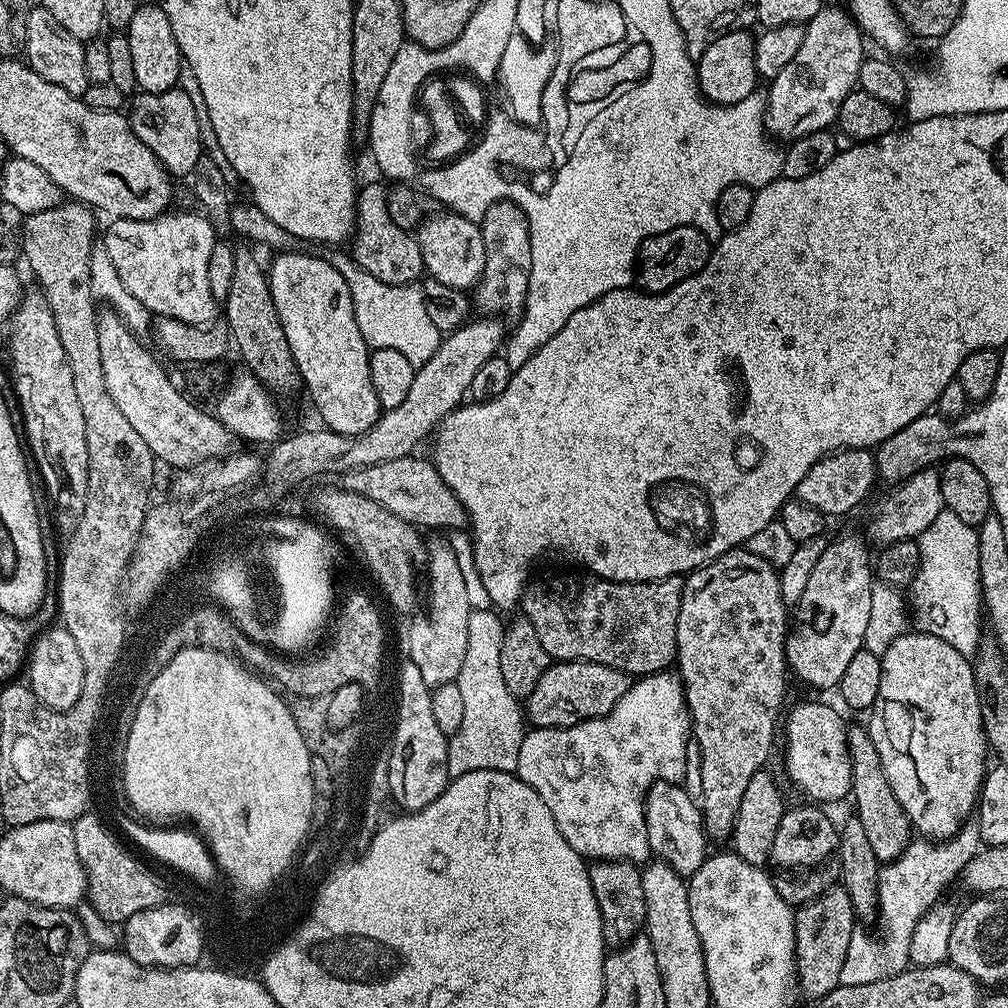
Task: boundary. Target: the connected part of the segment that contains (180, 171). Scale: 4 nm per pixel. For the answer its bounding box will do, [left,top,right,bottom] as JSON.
[130,87,202,177]

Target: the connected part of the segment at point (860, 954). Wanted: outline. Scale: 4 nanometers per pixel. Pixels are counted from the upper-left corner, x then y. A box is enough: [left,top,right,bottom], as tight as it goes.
[840,818,983,985]

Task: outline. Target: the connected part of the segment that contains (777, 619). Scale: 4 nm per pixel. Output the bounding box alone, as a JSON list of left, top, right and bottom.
[674,546,790,842]

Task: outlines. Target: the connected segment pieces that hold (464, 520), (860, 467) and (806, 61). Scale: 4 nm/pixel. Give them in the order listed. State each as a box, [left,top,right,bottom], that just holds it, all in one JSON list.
[[343,454,468,529],[794,448,878,518],[767,8,866,142]]

